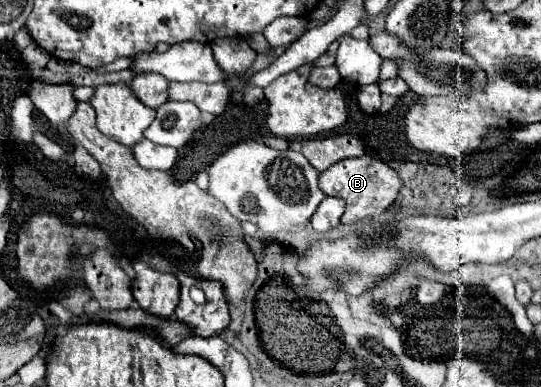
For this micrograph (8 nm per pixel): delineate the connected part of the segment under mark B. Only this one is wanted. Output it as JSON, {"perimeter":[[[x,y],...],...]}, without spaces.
{"perimeter":[[[363,155],[363,157],[345,159],[345,161],[331,165],[327,171],[323,171],[319,175],[319,187],[323,187],[325,195],[341,197],[347,203],[341,223],[355,225],[361,219],[367,219],[367,217],[371,219],[371,217],[383,215],[399,199],[403,181],[401,181],[399,173],[395,169],[391,169],[389,165],[385,165],[383,161],[379,161],[371,155]]]}

